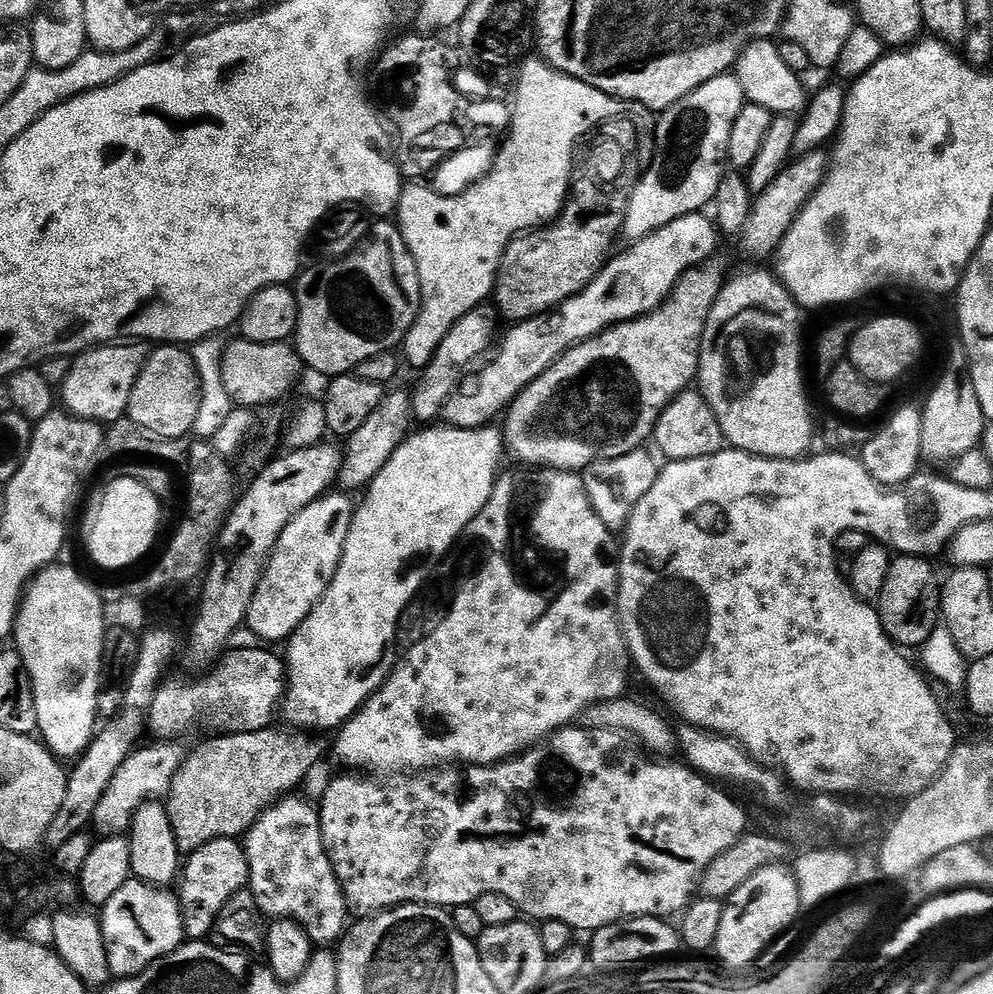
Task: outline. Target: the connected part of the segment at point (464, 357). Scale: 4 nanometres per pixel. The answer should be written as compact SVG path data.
M477 310L466 314L454 325L450 330L450 334L446 334L446 338L442 338L438 350L432 356L430 366L423 369L421 376L424 377L421 378L420 385L416 388L416 393L414 391L411 393L410 412L415 419L417 416L420 420L428 420L424 422L435 421L432 419L435 416L437 419L441 415L445 401L456 390L458 383L456 368L465 367L464 369L467 369L469 367L467 364L471 360L477 359L476 361L479 361L489 351L488 339L492 336L492 324L482 313L483 311Z

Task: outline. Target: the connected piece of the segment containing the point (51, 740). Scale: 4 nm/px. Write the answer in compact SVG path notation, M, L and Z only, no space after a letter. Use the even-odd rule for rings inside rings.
M63 562L55 566L41 569L32 577L31 583L24 590L24 598L20 602L20 612L16 615L14 629L15 651L20 653L26 666L28 676L32 680L34 702L38 710L38 736L49 752L57 757L72 756L76 758L92 742L97 731L98 713L96 703L102 687L104 672L104 611L106 605L100 600L100 593L91 588L72 568Z

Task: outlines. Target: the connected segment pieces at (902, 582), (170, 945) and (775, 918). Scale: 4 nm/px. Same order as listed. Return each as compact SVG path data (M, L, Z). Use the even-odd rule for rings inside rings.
M896 556L890 566L890 574L886 574L886 586L882 586L882 594L878 601L880 621L889 640L901 649L919 649L930 638L930 634L941 623L941 577L936 577L932 564L920 556Z
M129 879L112 895L110 902L102 905L102 912L100 929L104 932L108 971L113 977L136 976L185 943L179 899L163 887Z
M779 863L768 865L767 868L758 870L734 894L728 897L723 905L722 920L718 922L718 936L716 938L715 955L720 955L720 960L728 968L748 968L792 923L796 920L796 915L802 912L799 900L798 886L793 873Z

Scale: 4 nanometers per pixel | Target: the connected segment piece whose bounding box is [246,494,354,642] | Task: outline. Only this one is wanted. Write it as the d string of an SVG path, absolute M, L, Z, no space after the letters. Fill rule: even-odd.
M325 494L310 502L310 506L299 512L286 530L282 530L248 607L246 628L260 639L257 641L287 641L330 586L340 565L354 511L354 504L346 497L332 495Z

